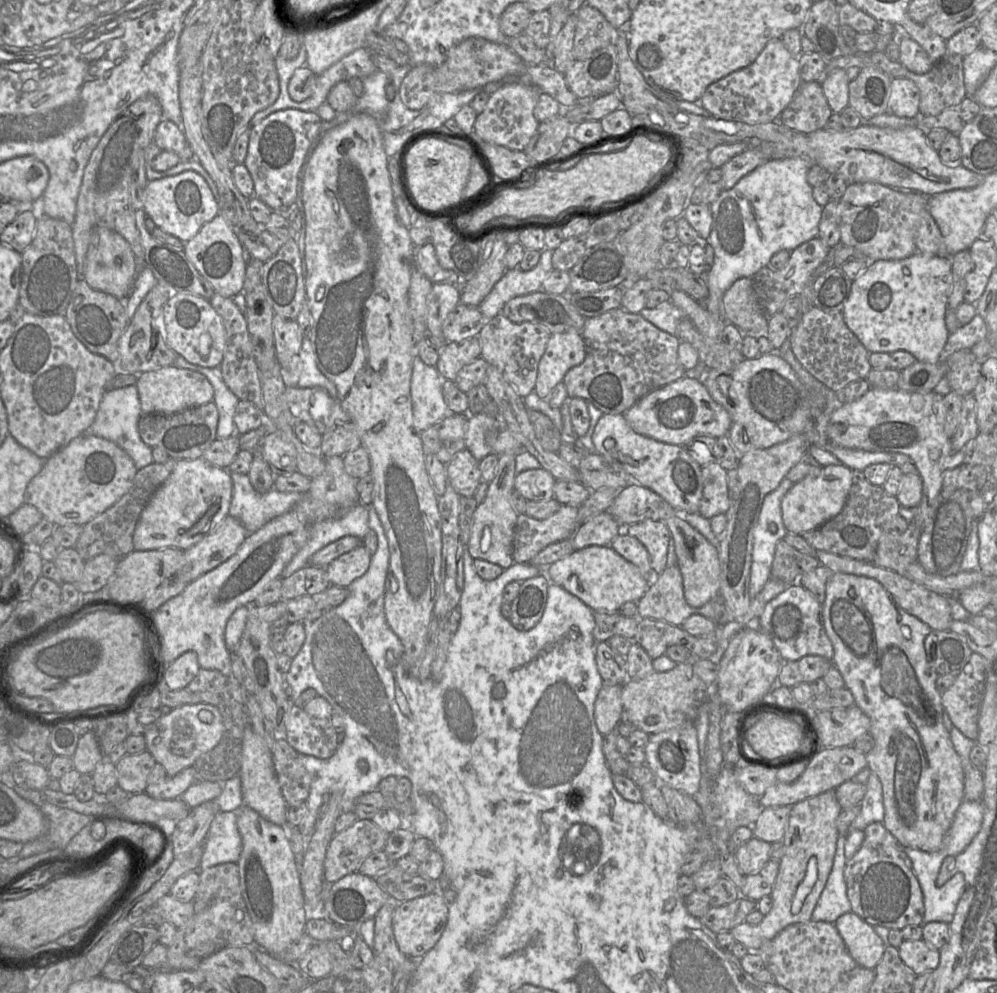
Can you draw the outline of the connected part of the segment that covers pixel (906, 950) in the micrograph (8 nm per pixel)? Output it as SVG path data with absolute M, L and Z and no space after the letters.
M923 939L905 940L898 951L903 962L917 975L933 971L940 963L940 949L932 947Z

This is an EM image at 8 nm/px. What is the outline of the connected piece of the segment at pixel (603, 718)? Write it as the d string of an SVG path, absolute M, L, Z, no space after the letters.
M604 684L597 695L594 705L594 720L602 735L617 730L617 726L621 722L623 712L622 687Z

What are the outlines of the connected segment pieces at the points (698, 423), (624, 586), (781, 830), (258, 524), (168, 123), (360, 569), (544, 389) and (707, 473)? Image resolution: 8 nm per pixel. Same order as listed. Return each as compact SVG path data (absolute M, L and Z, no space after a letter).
M689 377L653 390L622 415L636 433L675 445L698 435L725 436L732 424L727 410L711 397L703 382Z
M588 546L548 566L553 583L579 598L594 612L616 613L627 602L637 602L649 583L639 568L618 554L611 546Z
M791 806L762 808L755 823L749 828L753 836L768 843L782 842L789 821Z
M232 472L230 475L233 483L233 494L228 515L238 519L249 533L256 532L270 520L285 514L304 498L304 494L281 492L275 488L261 494L253 488L247 474Z
M162 119L158 124L153 142L162 150L178 155L182 162L193 159L193 152L181 128L169 119Z
M361 545L334 559L325 570L331 585L348 587L367 572L370 561L371 555Z
M581 333L551 334L538 365L534 392L542 399L548 398L565 374L581 364L585 356Z
M713 462L702 466L701 472L704 487L697 512L707 519L725 514L730 505L727 470Z

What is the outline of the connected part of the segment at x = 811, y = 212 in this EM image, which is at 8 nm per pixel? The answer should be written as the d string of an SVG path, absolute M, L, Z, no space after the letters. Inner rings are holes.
M801 156L770 159L742 177L732 188L722 191L718 198L709 204L713 221L706 242L714 250L714 262L706 274L708 297L702 304L712 315L718 315L723 320L722 298L736 280L752 277L758 270L766 267L778 251L792 251L818 236L823 207L814 200L813 187L807 181L811 166L812 163Z

